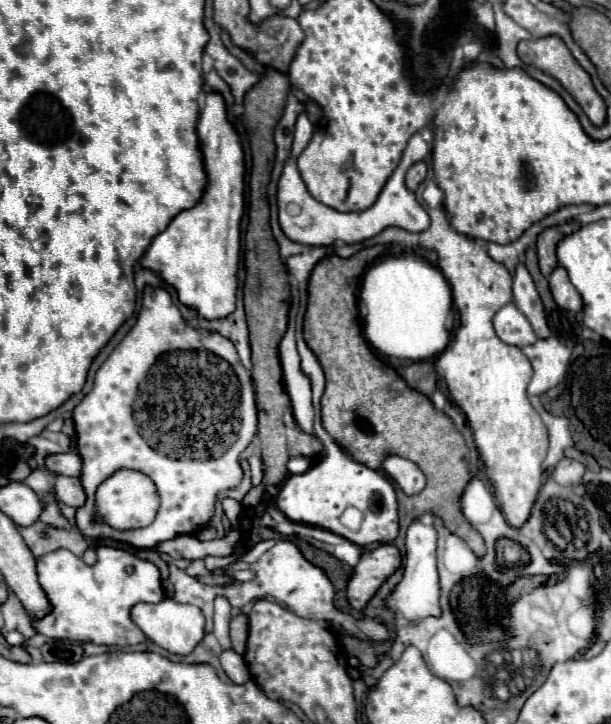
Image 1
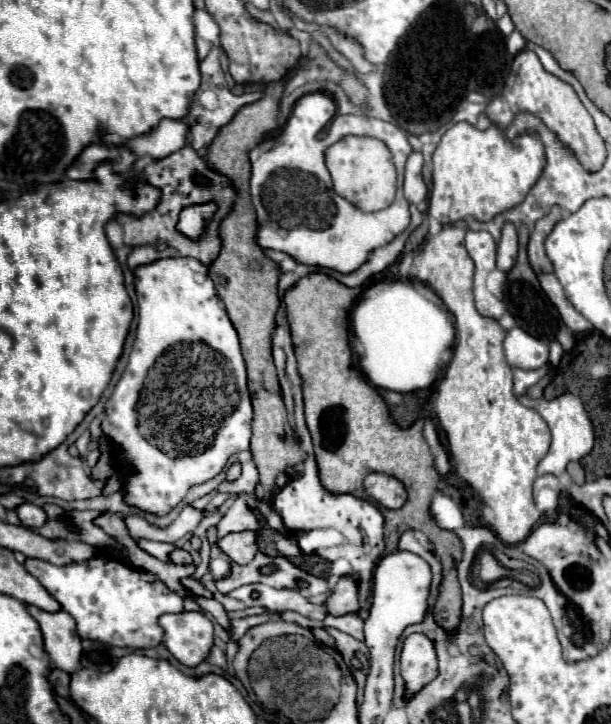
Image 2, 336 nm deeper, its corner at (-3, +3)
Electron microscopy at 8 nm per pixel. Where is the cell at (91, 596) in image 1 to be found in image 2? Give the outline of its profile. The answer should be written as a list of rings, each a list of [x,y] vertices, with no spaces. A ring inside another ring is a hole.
[[[94,556],[86,562],[56,566],[46,560],[26,558],[24,568],[42,582],[48,594],[70,612],[78,624],[78,636],[120,648],[152,648],[162,642],[158,618],[166,612],[182,612],[184,598],[174,594],[158,576],[134,570],[120,560]]]

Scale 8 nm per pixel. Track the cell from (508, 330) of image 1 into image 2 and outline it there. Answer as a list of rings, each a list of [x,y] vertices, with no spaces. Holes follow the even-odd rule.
[[[514,326],[506,332],[504,356],[510,366],[534,370],[548,362],[548,344]]]

